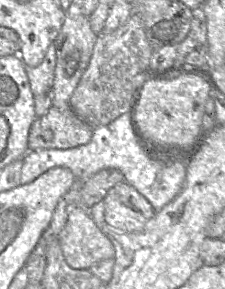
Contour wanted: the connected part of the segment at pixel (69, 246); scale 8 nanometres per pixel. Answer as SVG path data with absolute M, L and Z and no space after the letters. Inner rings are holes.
M80 204L71 208L58 237L64 258L73 269L89 269L97 262L114 259L113 244Z

